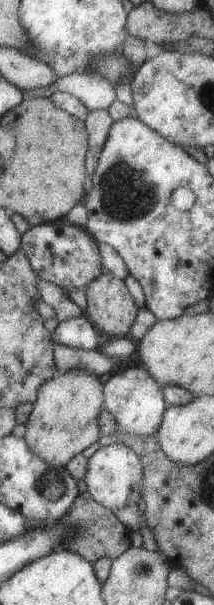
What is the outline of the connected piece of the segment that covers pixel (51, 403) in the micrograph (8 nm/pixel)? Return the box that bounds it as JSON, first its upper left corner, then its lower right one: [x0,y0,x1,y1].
[25,368,104,466]

